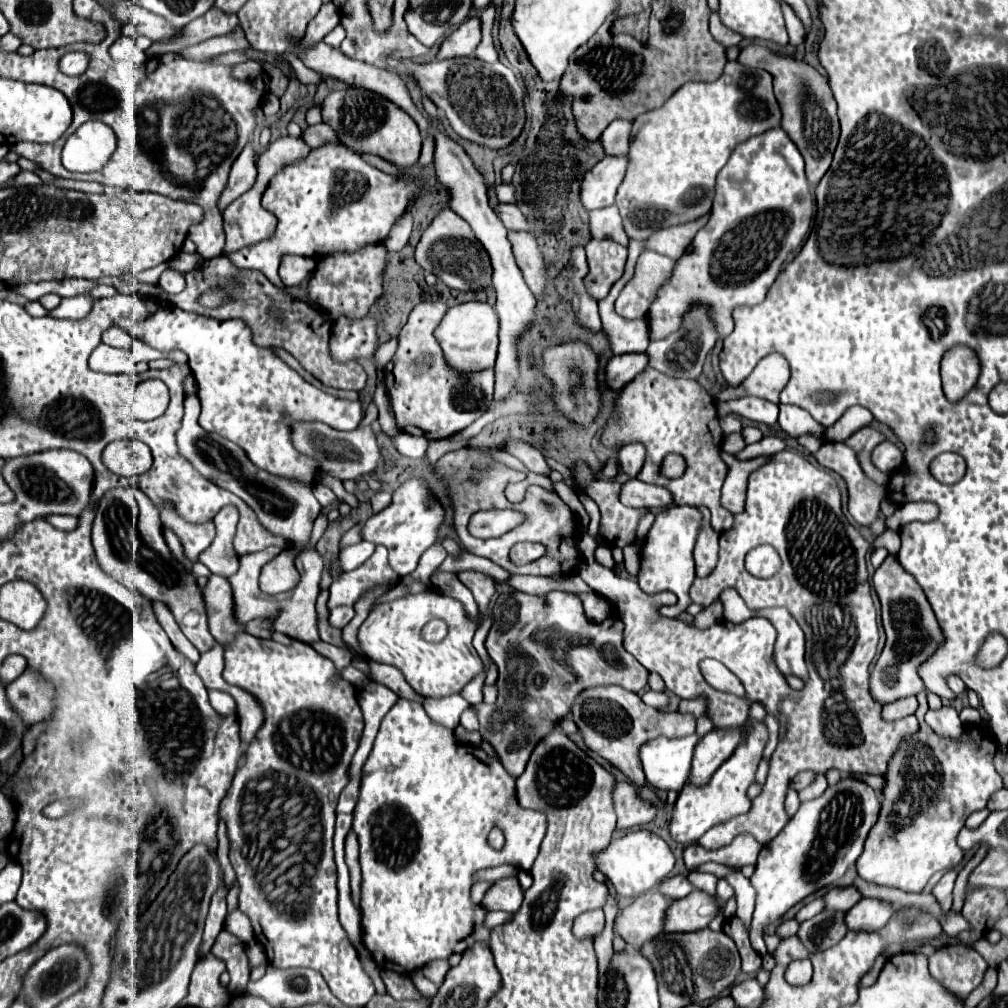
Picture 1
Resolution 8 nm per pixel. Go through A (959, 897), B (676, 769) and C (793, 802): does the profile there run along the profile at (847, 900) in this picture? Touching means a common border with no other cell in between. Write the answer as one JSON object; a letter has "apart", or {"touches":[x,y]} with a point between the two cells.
{"A":"apart","B":"apart","C":"apart"}

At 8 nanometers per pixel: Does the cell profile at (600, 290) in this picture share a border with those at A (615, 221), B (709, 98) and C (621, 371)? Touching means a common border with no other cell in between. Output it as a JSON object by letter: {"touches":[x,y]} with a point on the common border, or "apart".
{"A":{"touches":[611,240]},"B":{"touches":[623,270]},"C":"apart"}

